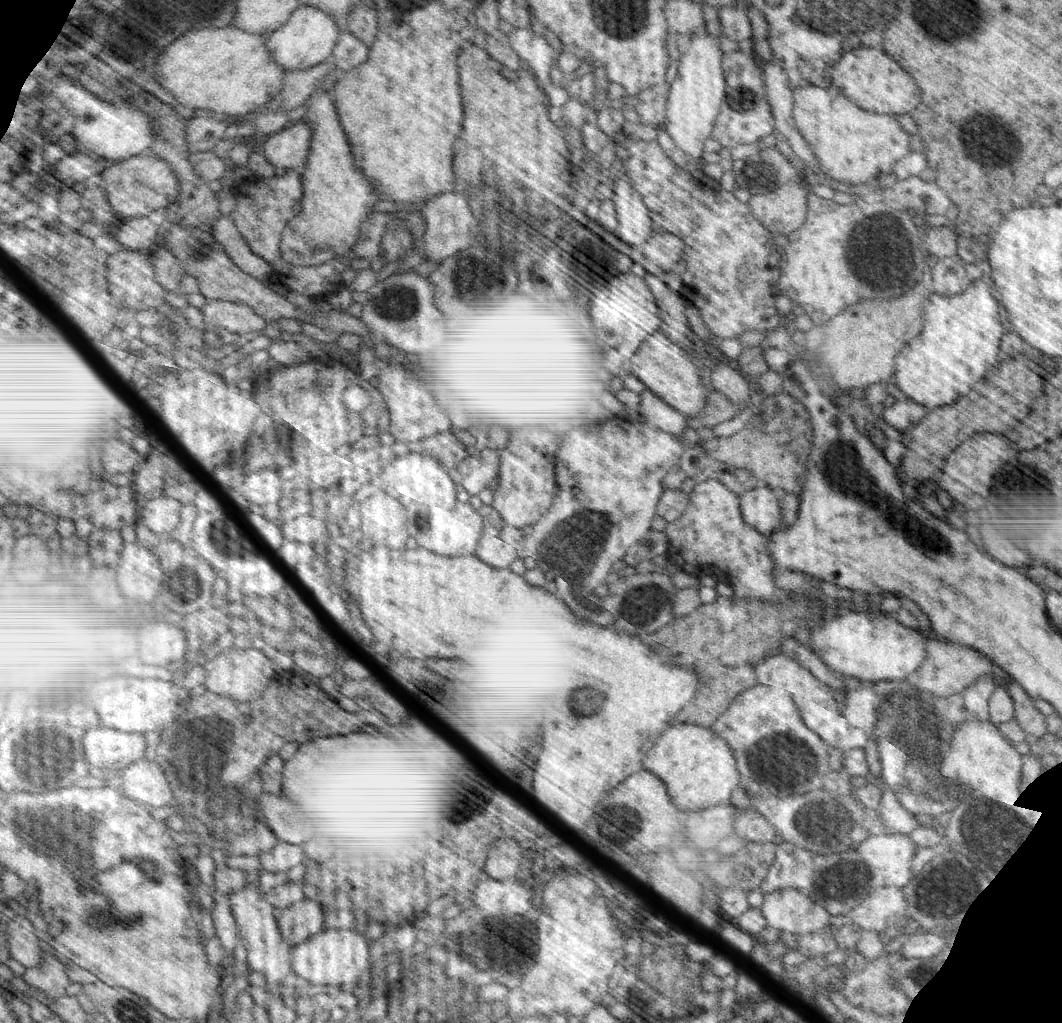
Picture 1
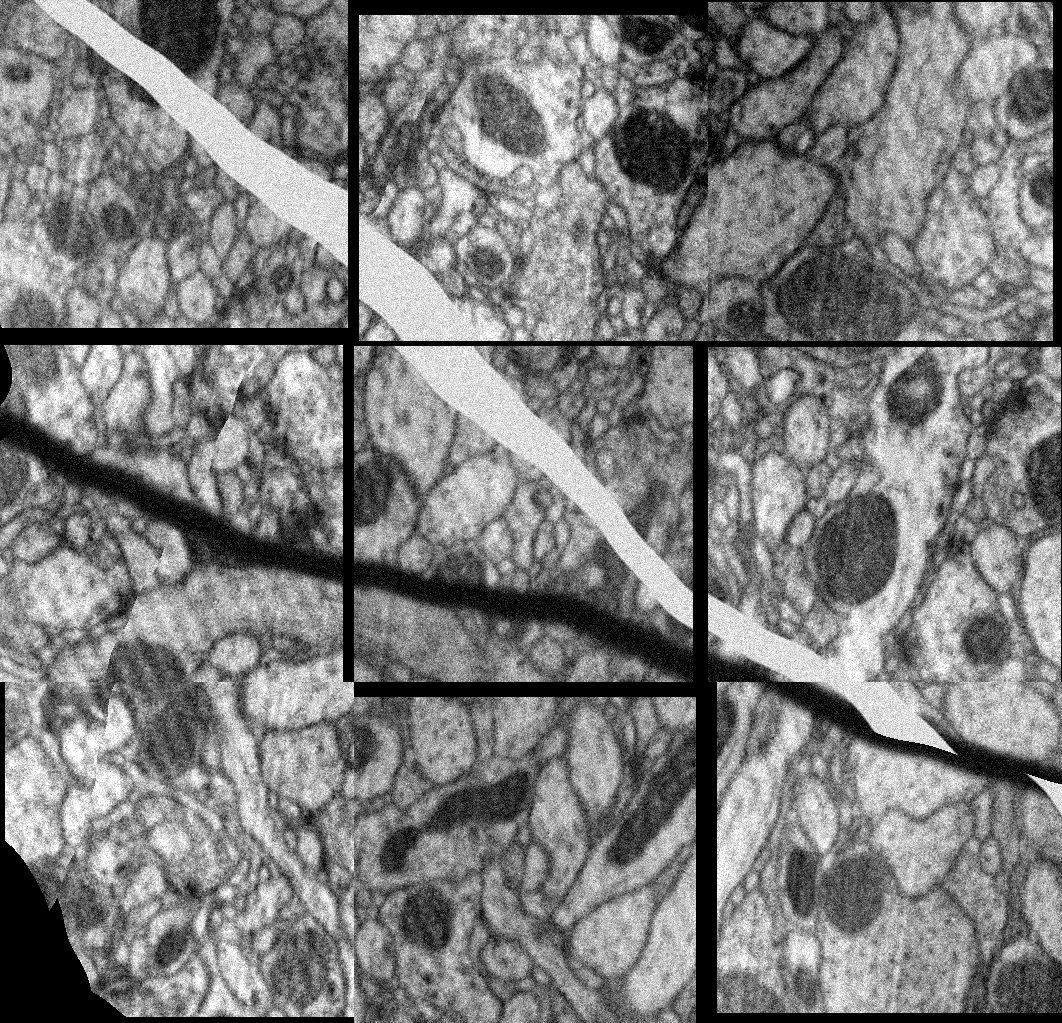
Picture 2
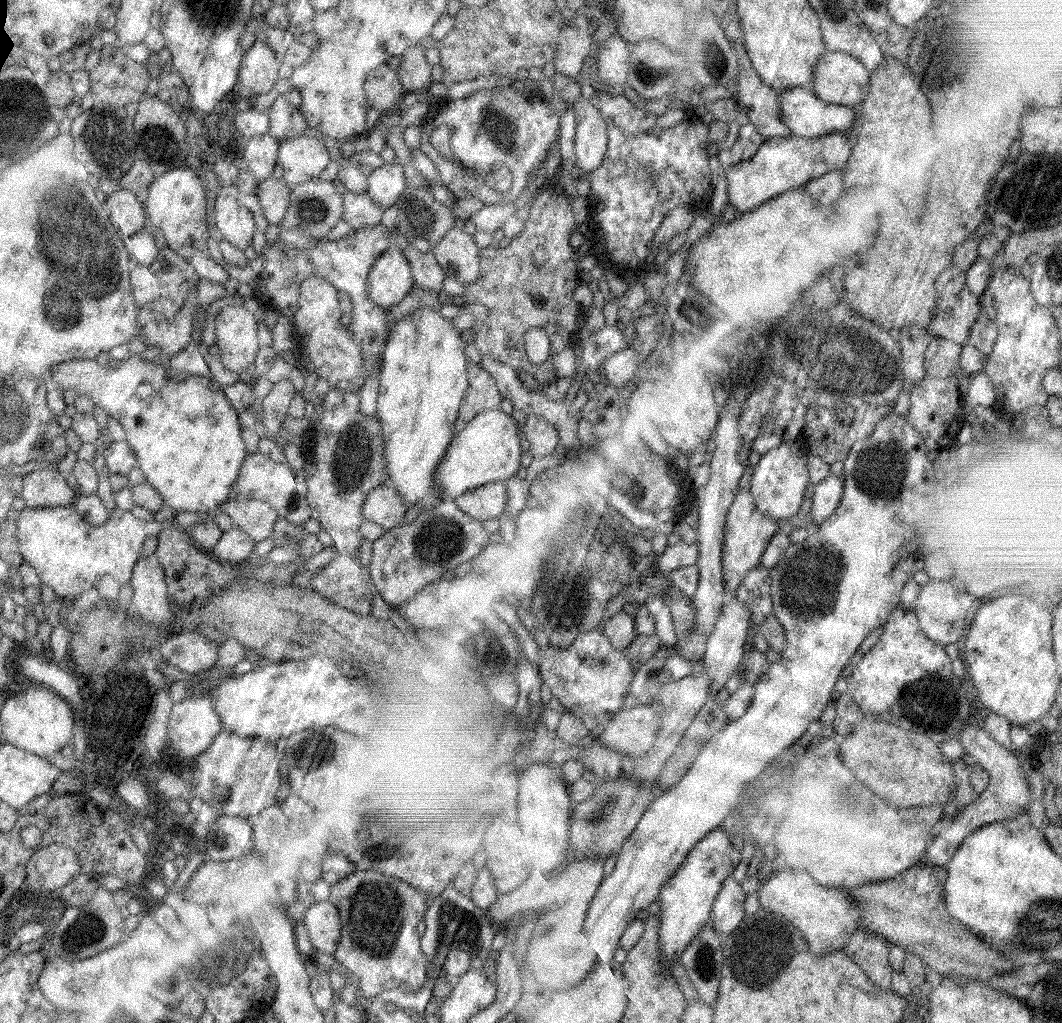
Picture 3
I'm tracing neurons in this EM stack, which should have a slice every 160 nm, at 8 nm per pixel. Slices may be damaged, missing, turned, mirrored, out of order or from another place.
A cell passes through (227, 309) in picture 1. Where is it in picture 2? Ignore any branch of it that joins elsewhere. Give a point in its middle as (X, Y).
(600, 111)

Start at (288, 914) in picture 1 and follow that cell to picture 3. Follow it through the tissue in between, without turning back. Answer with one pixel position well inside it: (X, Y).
(43, 489)

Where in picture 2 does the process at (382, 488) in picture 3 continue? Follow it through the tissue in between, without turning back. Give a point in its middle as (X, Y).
(414, 555)

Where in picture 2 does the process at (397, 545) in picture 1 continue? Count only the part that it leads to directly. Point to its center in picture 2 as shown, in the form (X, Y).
(474, 435)

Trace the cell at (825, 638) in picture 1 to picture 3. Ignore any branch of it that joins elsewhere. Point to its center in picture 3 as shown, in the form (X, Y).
(544, 802)

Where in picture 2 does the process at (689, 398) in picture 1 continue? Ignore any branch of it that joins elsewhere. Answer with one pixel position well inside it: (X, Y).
(777, 488)

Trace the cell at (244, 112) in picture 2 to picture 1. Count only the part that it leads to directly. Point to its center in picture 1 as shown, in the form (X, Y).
(32, 562)

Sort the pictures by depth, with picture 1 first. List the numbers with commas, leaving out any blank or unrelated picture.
1, 3, 2

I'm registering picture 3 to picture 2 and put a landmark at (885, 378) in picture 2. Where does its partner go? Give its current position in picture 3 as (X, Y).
(857, 428)

